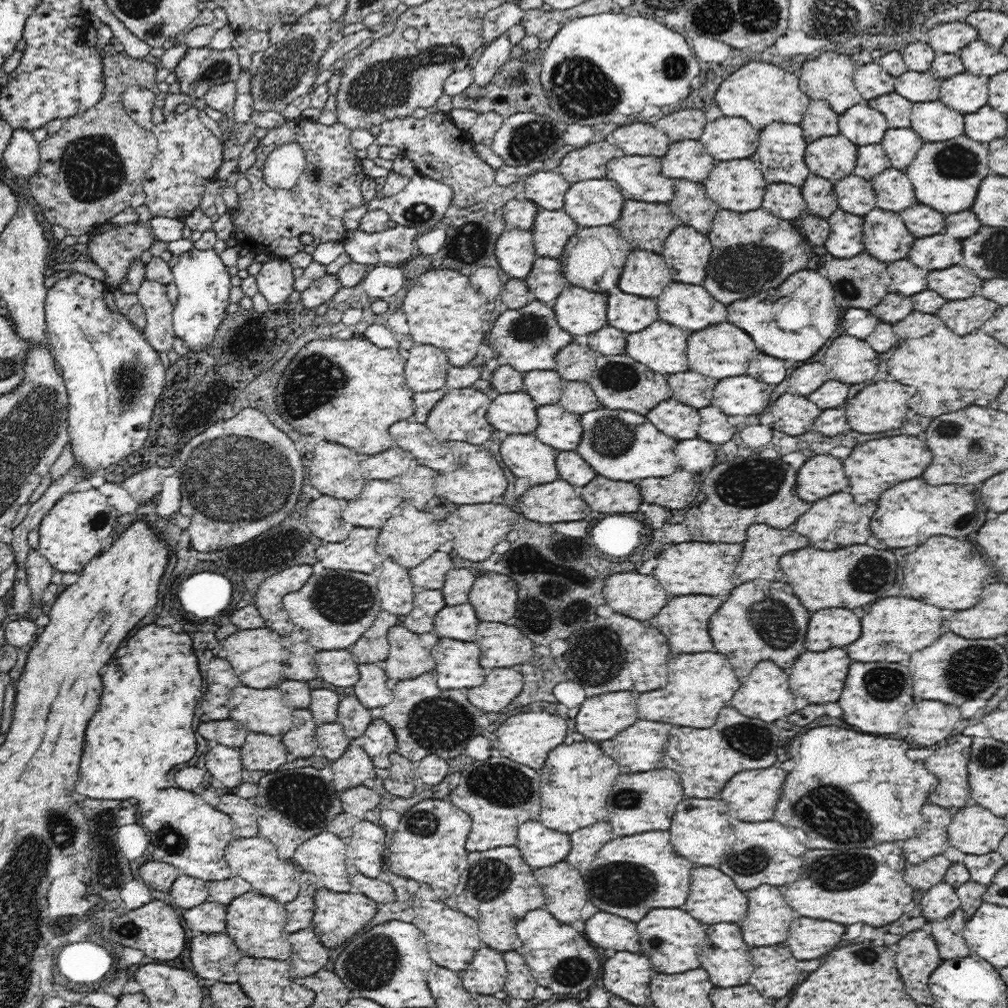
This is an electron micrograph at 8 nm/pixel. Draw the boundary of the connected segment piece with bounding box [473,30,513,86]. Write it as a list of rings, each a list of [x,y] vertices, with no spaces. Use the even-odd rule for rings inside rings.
[[[508,30],[505,34],[498,36],[490,45],[486,47],[484,52],[480,54],[474,67],[473,82],[484,86],[488,84],[488,80],[492,80],[492,76],[496,74],[496,70],[500,68],[500,64],[504,64],[510,53],[512,53],[513,45],[508,37]]]

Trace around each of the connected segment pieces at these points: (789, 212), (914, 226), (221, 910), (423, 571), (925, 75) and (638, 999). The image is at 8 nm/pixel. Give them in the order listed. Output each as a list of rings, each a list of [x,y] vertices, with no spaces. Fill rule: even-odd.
[[[767,184],[761,208],[784,222],[794,220],[804,212],[805,200],[801,188],[789,184]]]
[[[918,202],[899,212],[899,215],[916,238],[937,235],[945,230],[945,214]]]
[[[206,901],[189,908],[183,914],[190,930],[198,930],[198,934],[225,933],[227,906],[214,901]]]
[[[436,551],[416,568],[409,569],[409,577],[415,586],[426,590],[441,590],[448,571],[454,568],[454,562],[449,554]]]
[[[906,71],[896,77],[895,91],[913,103],[938,99],[942,79],[937,79],[930,71]]]
[[[620,951],[603,965],[602,980],[608,992],[632,1004],[646,1004],[650,1000],[650,980],[656,974],[648,958],[641,954]]]

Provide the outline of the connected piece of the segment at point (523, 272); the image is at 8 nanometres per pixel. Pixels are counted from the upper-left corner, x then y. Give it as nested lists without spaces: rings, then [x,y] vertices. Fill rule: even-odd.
[[[505,230],[497,238],[496,259],[511,278],[526,280],[536,258],[531,230]]]

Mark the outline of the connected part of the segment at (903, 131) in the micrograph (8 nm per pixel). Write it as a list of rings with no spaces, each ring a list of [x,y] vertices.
[[[889,128],[880,143],[891,166],[904,170],[914,160],[924,140],[911,128]]]

